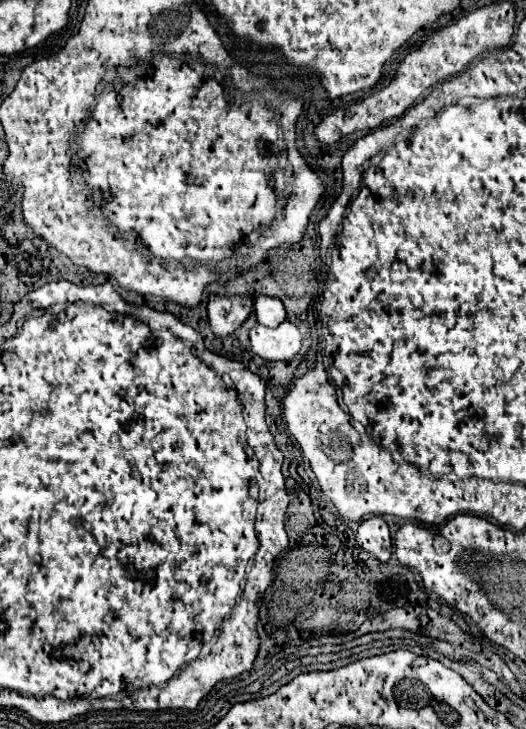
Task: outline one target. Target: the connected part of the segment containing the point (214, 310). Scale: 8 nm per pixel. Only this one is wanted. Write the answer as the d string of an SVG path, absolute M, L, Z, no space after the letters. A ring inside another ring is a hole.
M213 294L209 298L209 324L215 336L233 334L253 312L253 300L249 296L221 296Z

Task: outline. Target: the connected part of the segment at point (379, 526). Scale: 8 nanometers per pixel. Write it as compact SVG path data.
M381 516L363 520L357 528L355 538L357 538L357 544L363 550L367 550L369 554L373 554L377 560L387 562L391 558L391 548L393 548L391 534L389 534L389 528Z

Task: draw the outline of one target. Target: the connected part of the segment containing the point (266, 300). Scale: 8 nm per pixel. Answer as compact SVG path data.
M257 296L255 298L255 316L257 316L259 324L275 328L285 320L285 306L279 298Z

